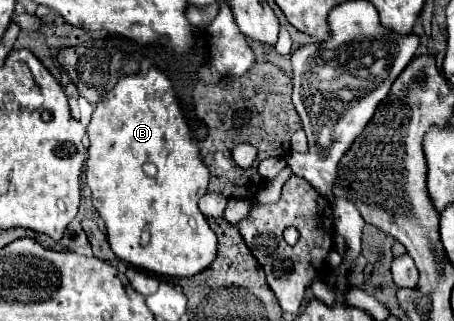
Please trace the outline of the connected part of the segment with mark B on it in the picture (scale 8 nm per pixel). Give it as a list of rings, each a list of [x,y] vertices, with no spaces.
[[[150,67],[148,75],[122,77],[116,89],[96,105],[86,129],[90,137],[86,185],[92,189],[94,207],[106,223],[112,251],[122,261],[156,275],[192,277],[204,271],[214,261],[218,245],[214,231],[198,209],[198,199],[206,193],[210,171],[202,163],[200,149],[182,115],[170,79],[156,67]]]

